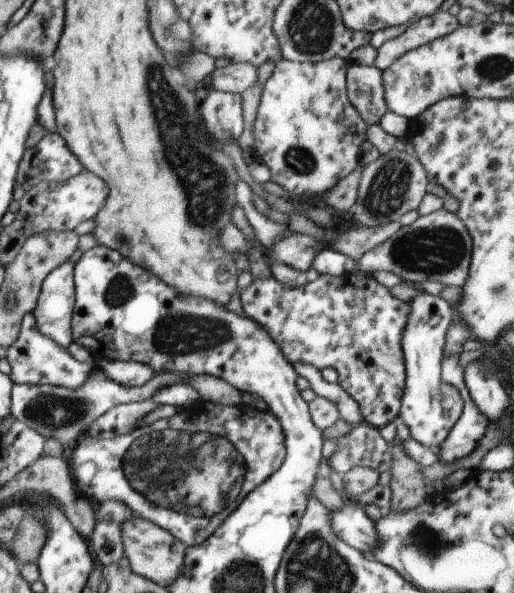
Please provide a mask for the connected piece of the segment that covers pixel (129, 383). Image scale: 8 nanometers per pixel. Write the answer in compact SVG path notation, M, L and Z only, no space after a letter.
M95 358L94 362L111 381L125 387L141 387L154 376L150 366L134 361L111 361Z

